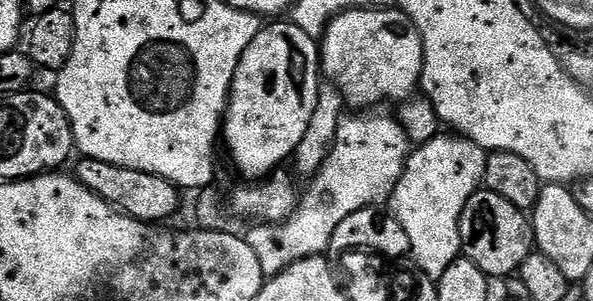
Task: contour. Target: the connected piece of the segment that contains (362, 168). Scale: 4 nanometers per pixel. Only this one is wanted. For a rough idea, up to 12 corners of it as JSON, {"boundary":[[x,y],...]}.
{"boundary":[[342,117],[295,211],[246,233],[264,277],[323,256],[390,201],[413,145],[398,119]]}

